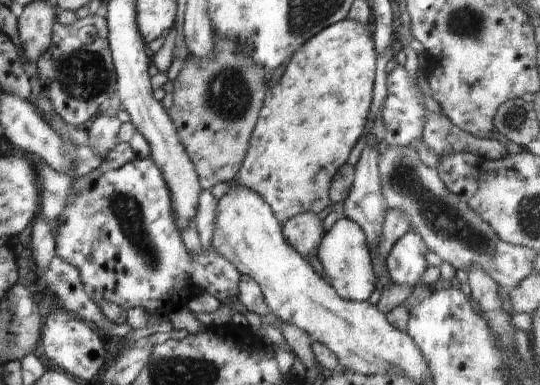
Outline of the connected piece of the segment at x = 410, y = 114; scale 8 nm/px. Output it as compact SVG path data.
M398 65L389 75L387 75L387 100L380 109L381 118L384 120L386 134L385 145L413 145L415 150L422 143L422 132L426 116L431 113L425 110L414 92L419 81L412 81L410 75L405 71L404 66Z

